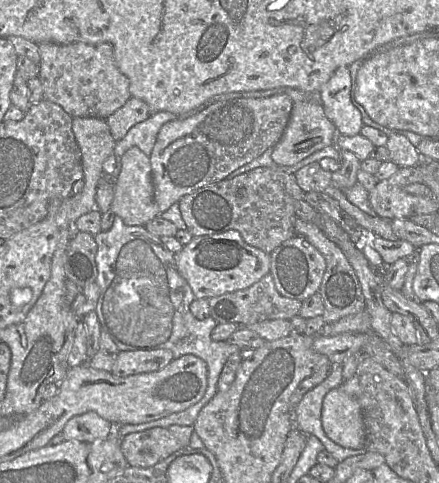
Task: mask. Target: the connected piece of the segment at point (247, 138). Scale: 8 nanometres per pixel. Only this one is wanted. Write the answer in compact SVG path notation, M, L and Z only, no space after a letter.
M240 92L211 98L194 115L165 123L149 156L158 214L195 190L226 179L236 169L261 156L280 140L293 101L286 94L242 98Z

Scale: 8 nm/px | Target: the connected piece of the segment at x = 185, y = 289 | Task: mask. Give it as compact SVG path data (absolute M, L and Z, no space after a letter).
M116 215L112 227L108 231L99 232L94 238L98 247L95 282L100 288L95 312L102 330L119 351L167 349L172 352L174 359L191 354L207 365L207 388L200 401L158 420L121 425L120 436L155 427L192 426L200 410L216 394L218 379L228 357L241 350L227 341L211 339L211 332L217 325L212 317L198 320L193 316L189 306L196 297L177 270L174 254L159 237L149 233L145 226L128 226Z

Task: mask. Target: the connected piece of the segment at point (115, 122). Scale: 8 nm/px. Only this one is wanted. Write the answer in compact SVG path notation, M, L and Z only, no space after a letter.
M131 96L126 103L105 119L112 137L121 140L134 125L148 119L151 110L141 99Z

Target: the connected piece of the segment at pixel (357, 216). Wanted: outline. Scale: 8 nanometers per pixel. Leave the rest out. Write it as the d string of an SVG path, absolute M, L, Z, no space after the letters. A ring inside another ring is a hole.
M330 185L325 192L336 200L340 207L367 232L386 240L398 240L393 232L391 220L381 218L377 215L370 215L360 210L346 198L343 191L333 185Z

